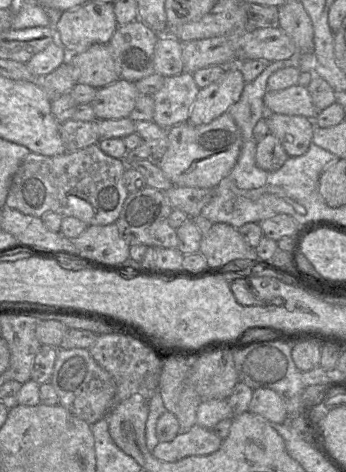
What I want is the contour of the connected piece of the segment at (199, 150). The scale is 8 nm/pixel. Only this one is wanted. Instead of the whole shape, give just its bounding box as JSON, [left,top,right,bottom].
[157,112,240,188]

